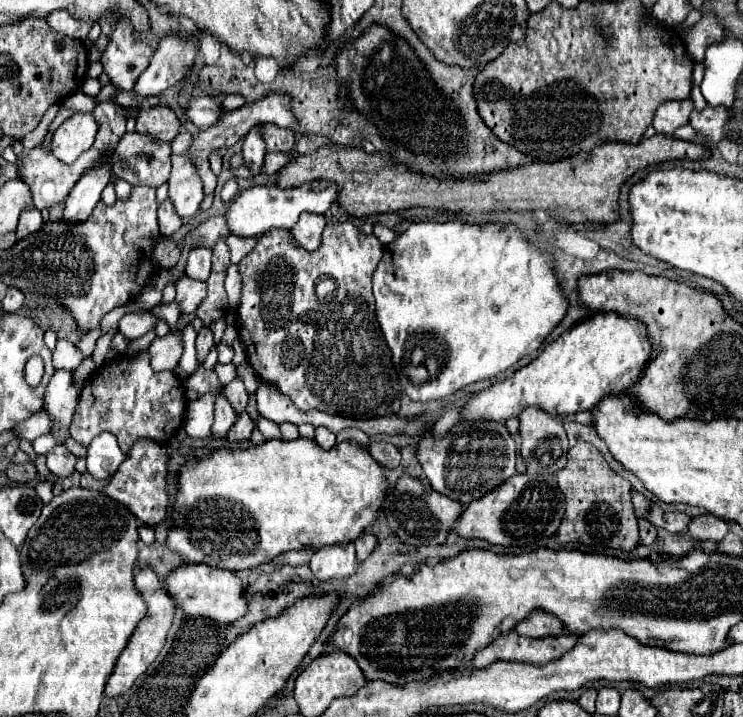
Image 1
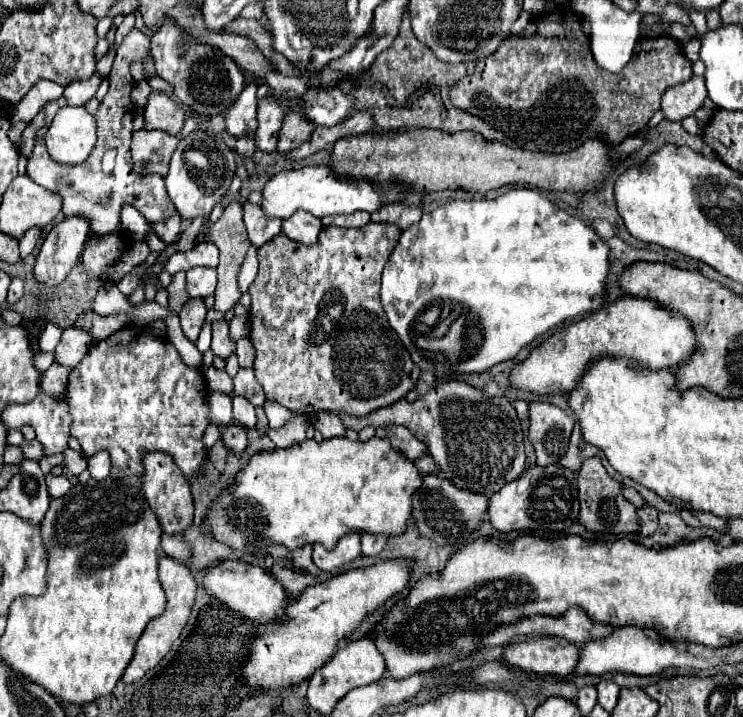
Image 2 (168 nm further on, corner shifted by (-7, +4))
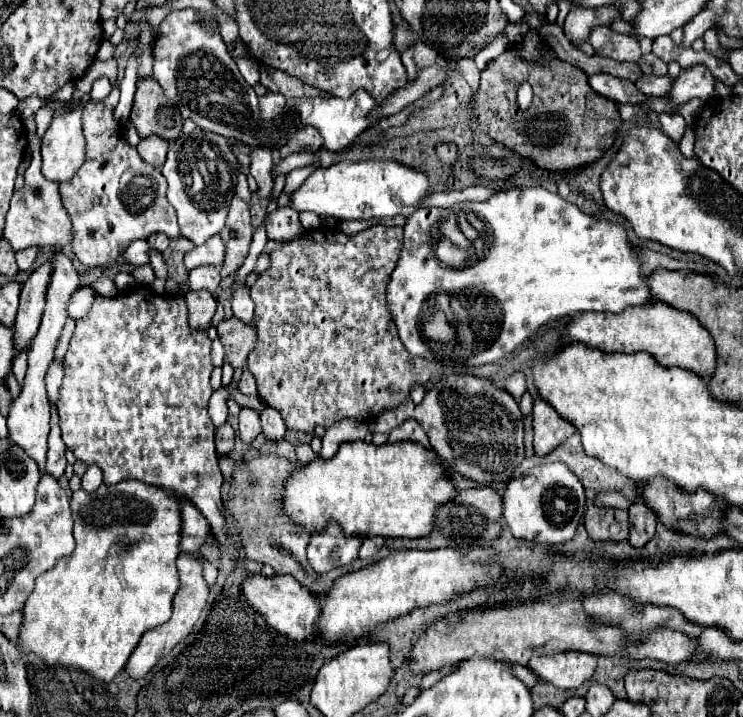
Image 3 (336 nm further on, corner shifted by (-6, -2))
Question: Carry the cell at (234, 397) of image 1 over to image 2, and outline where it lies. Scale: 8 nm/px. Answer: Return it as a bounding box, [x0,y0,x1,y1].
[234,368,266,406]

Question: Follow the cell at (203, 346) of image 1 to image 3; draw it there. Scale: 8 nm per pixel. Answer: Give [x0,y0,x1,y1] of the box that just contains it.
[217,318,255,368]

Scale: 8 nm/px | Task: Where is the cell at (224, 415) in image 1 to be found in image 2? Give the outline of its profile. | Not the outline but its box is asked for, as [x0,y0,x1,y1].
[232,396,256,428]

